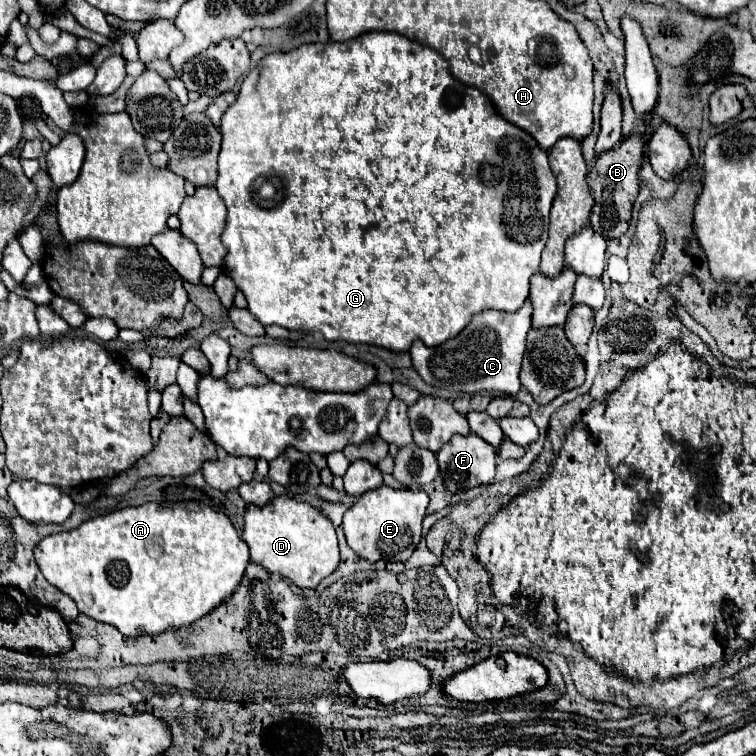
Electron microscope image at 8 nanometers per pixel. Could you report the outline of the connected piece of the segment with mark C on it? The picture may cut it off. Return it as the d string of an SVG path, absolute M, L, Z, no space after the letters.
M528 300L518 312L502 310L482 310L472 316L470 324L454 338L440 346L428 348L420 340L410 346L410 358L418 374L436 388L446 388L454 392L474 394L480 390L504 392L514 396L520 390L520 364L526 348L526 334L532 328L532 304Z

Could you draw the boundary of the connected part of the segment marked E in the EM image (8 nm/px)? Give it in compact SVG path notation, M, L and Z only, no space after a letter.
M382 484L370 492L364 492L344 514L344 534L348 546L370 562L404 562L412 556L420 542L422 518L428 508L428 494L422 490L390 488Z

